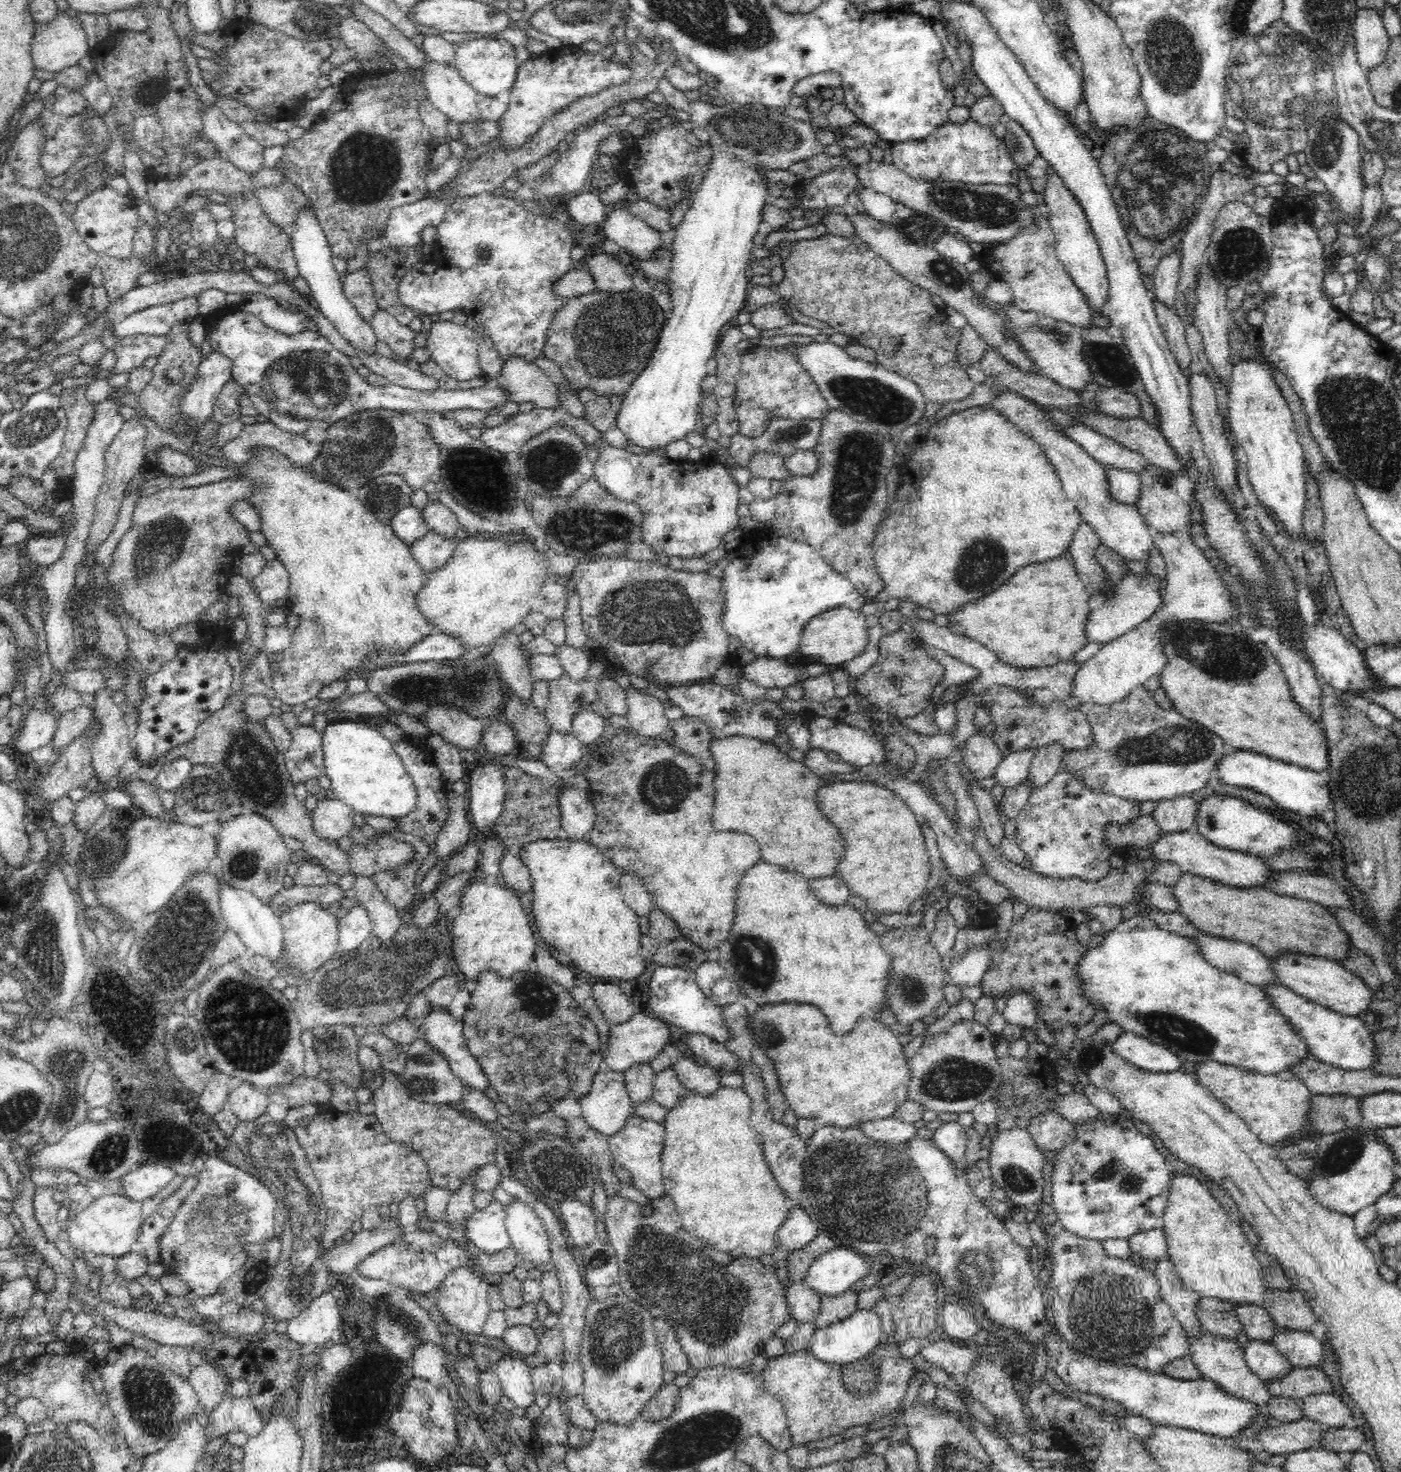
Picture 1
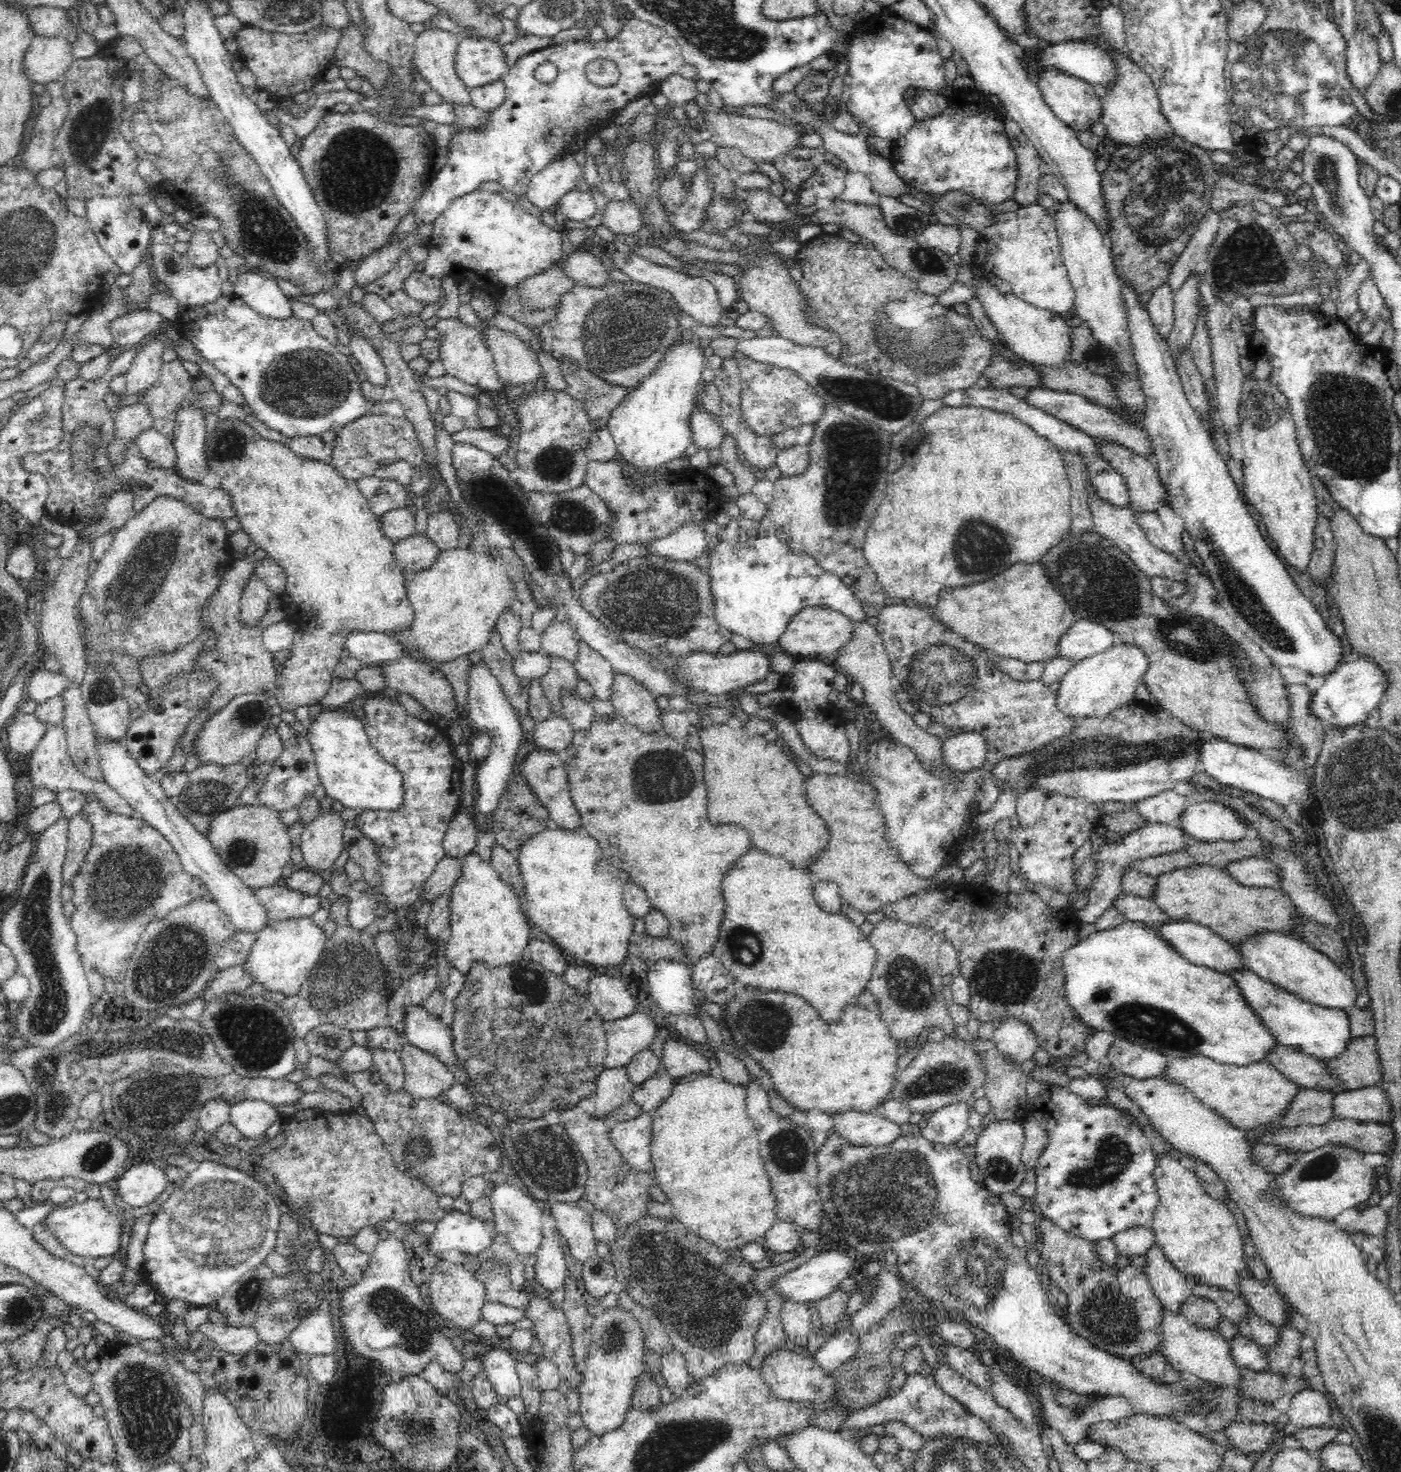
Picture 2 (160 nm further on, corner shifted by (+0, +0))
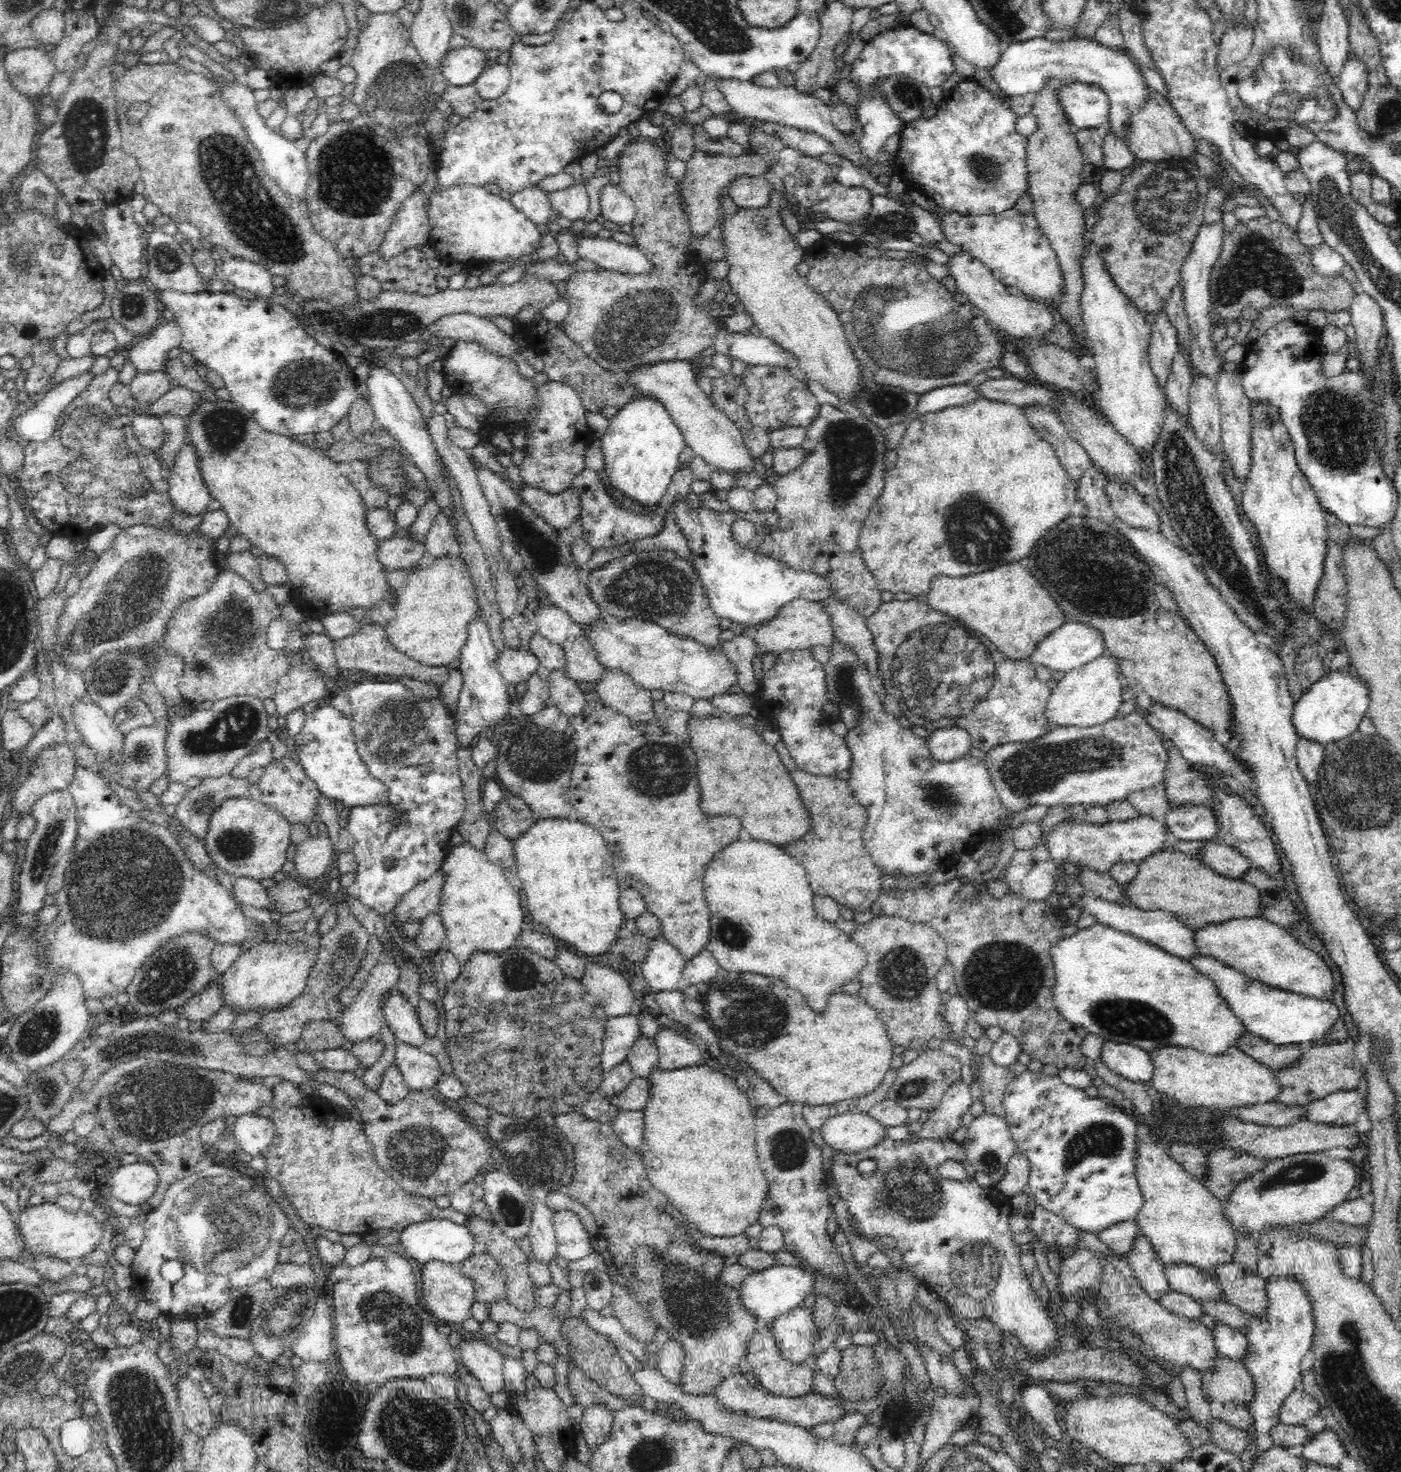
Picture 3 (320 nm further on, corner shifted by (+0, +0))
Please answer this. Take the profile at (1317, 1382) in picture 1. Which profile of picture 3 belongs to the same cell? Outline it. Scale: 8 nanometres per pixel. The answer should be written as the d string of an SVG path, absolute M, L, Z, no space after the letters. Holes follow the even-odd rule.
M1218 1354L1216 1358L1216 1368L1215 1372L1201 1372L1202 1390L1207 1401L1211 1402L1221 1402L1222 1404L1227 1402L1246 1402L1249 1403L1255 1397L1255 1381L1253 1376L1247 1367L1244 1366L1242 1360L1232 1360L1228 1357Z

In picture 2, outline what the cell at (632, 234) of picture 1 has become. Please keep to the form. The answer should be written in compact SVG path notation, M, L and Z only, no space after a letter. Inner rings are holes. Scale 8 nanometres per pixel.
M611 200L607 203L601 224L614 233L642 234L641 212L636 203L628 200Z

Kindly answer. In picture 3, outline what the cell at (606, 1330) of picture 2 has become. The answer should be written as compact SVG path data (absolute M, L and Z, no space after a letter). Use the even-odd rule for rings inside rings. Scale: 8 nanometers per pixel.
M594 1401L584 1407L581 1418L581 1433L584 1442L590 1450L594 1450L600 1443L604 1443L614 1424L614 1414L610 1413L610 1407L602 1401Z

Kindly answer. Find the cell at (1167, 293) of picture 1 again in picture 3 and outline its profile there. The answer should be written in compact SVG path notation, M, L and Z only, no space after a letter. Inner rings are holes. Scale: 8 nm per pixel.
M1163 308L1156 310L1157 319L1155 323L1150 324L1150 344L1148 345L1149 363L1157 378L1158 388L1162 391L1166 388L1164 384L1168 382L1168 376L1170 376L1170 370L1172 370L1172 364L1174 364L1174 356L1178 347L1177 342L1177 330L1174 328L1172 322L1167 317L1167 313L1163 311Z

